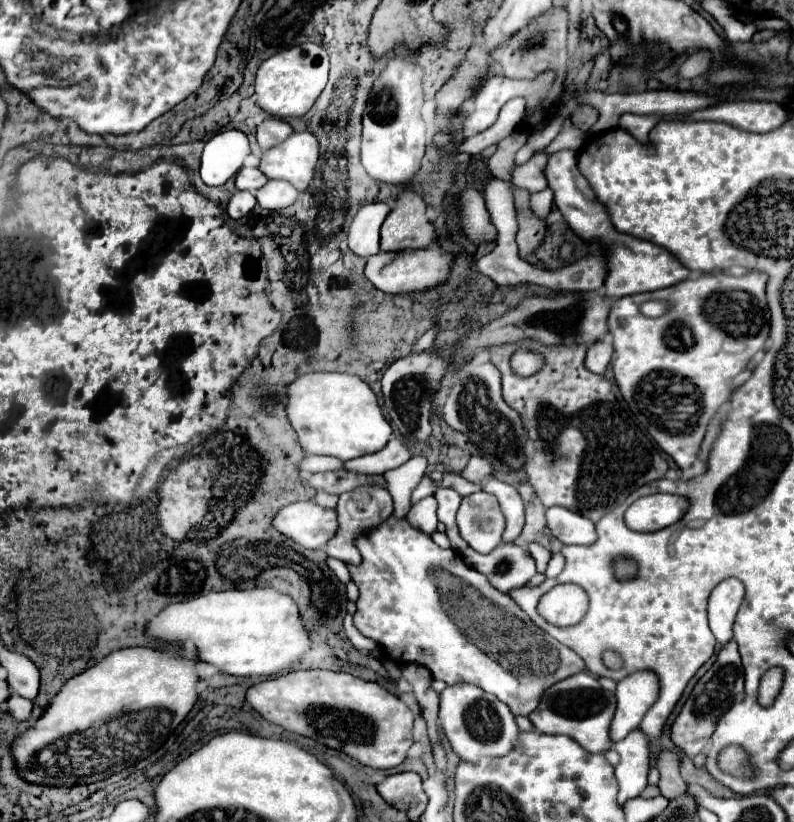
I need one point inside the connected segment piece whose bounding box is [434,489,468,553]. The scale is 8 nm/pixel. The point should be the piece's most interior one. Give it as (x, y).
(448, 500)

